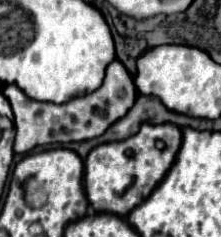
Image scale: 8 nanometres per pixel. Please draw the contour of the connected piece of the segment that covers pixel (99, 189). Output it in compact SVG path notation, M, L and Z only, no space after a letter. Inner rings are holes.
M173 123L143 125L139 133L125 141L95 147L85 159L85 193L93 209L125 217L135 205L147 199L171 169L181 147L181 137L181 129Z

